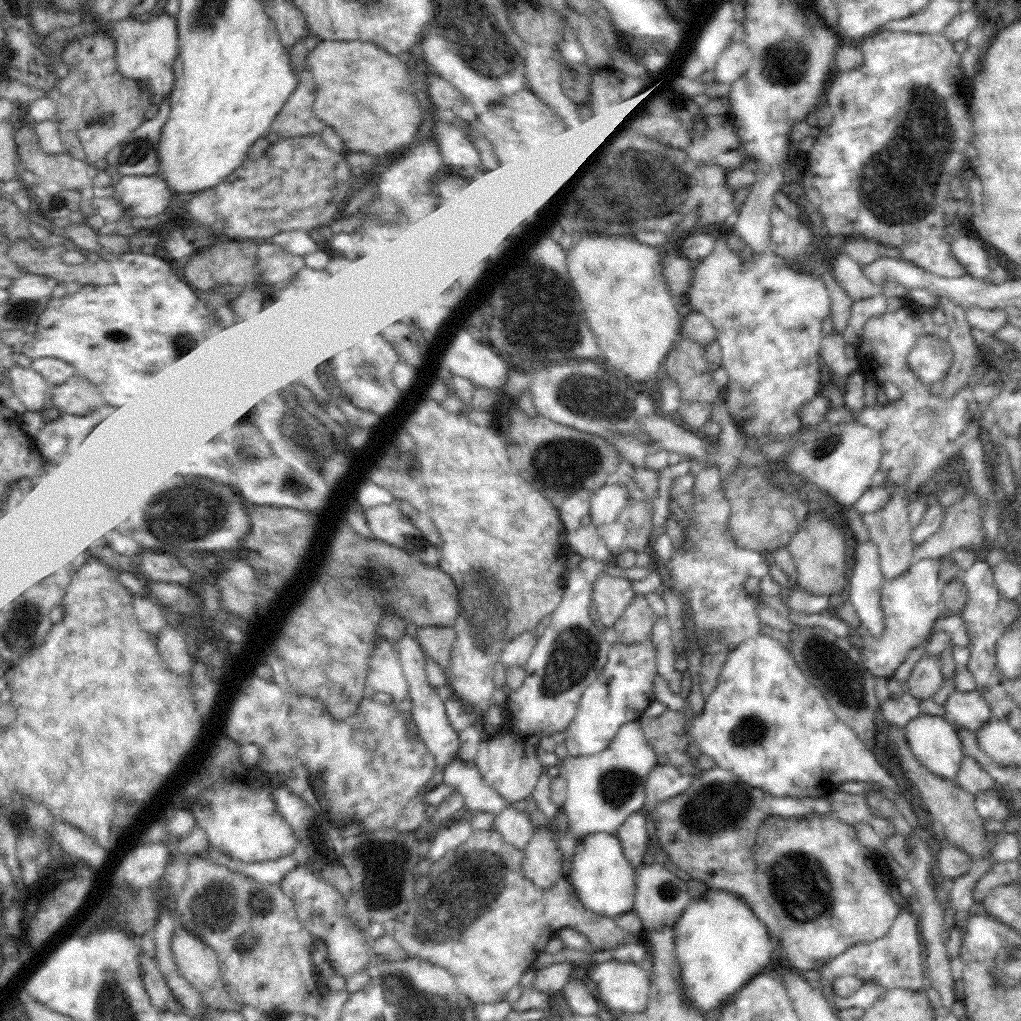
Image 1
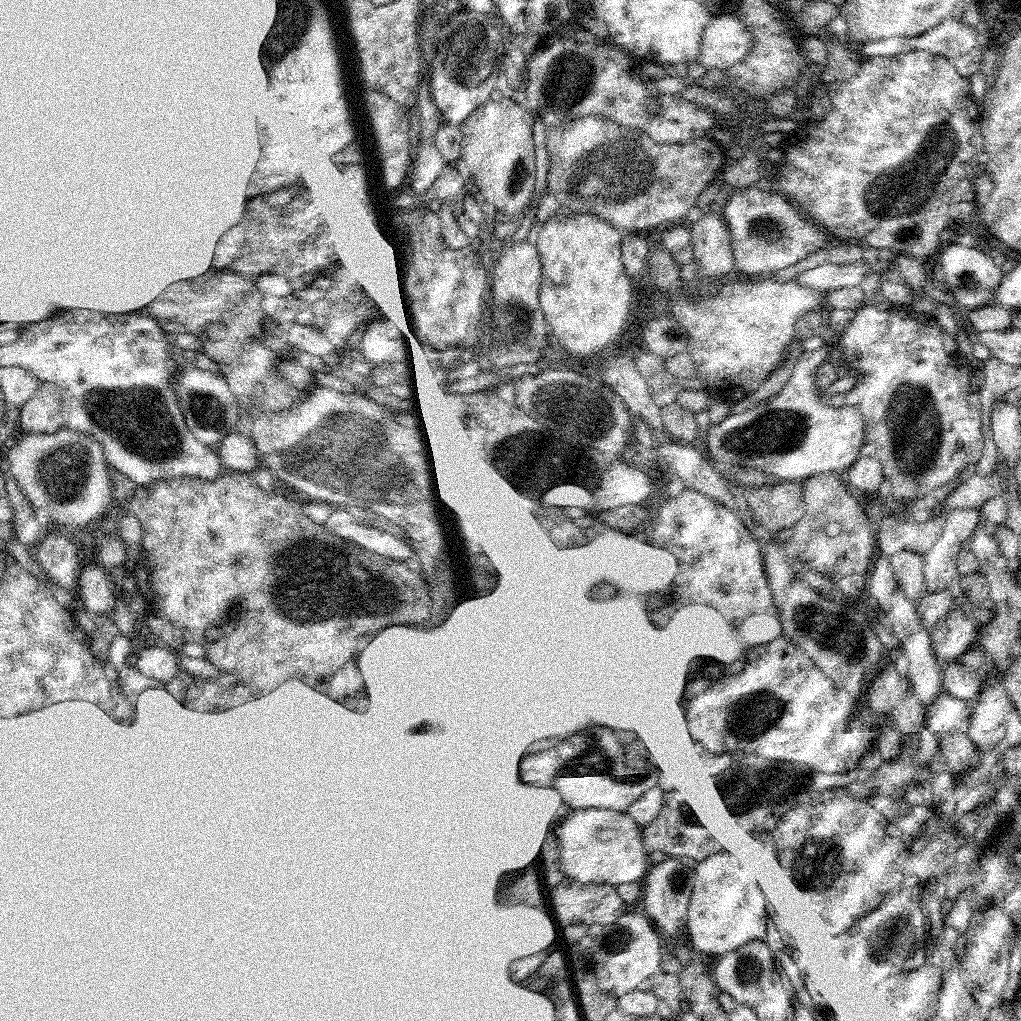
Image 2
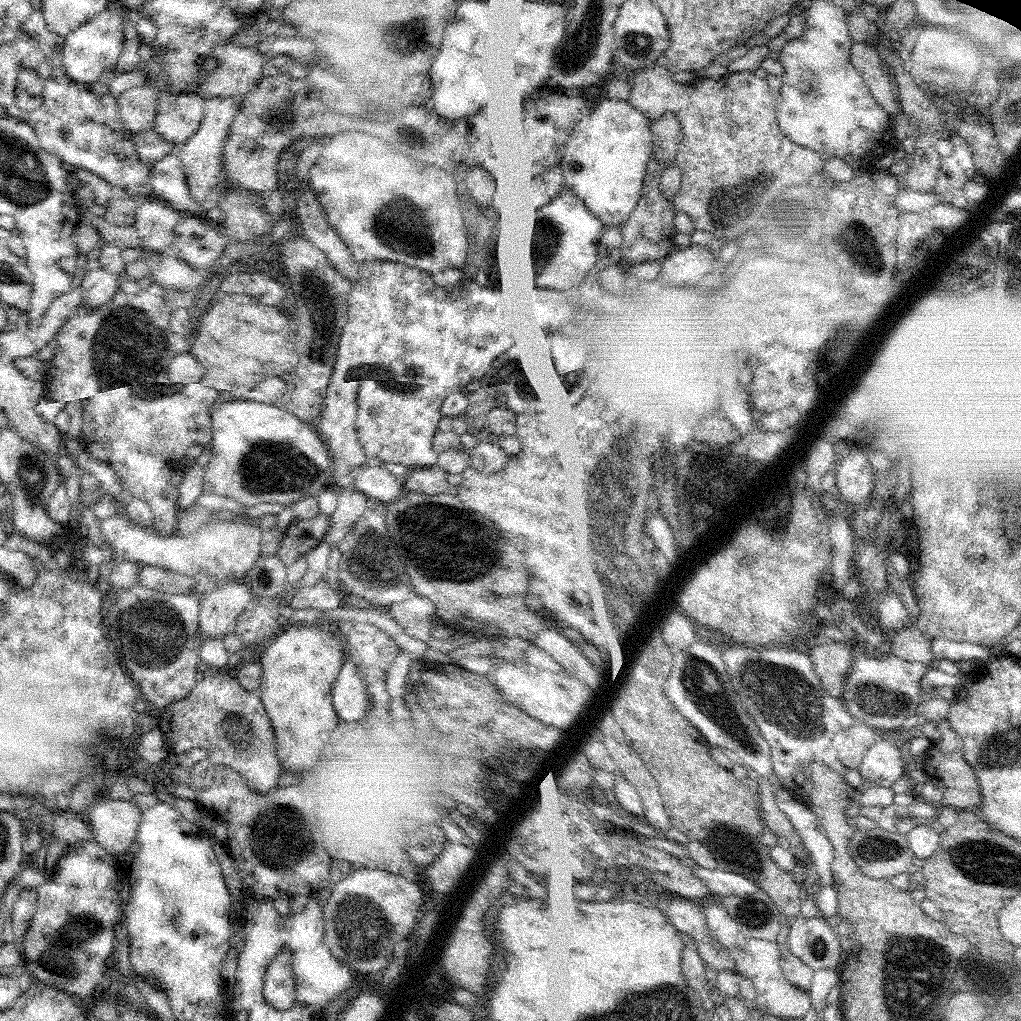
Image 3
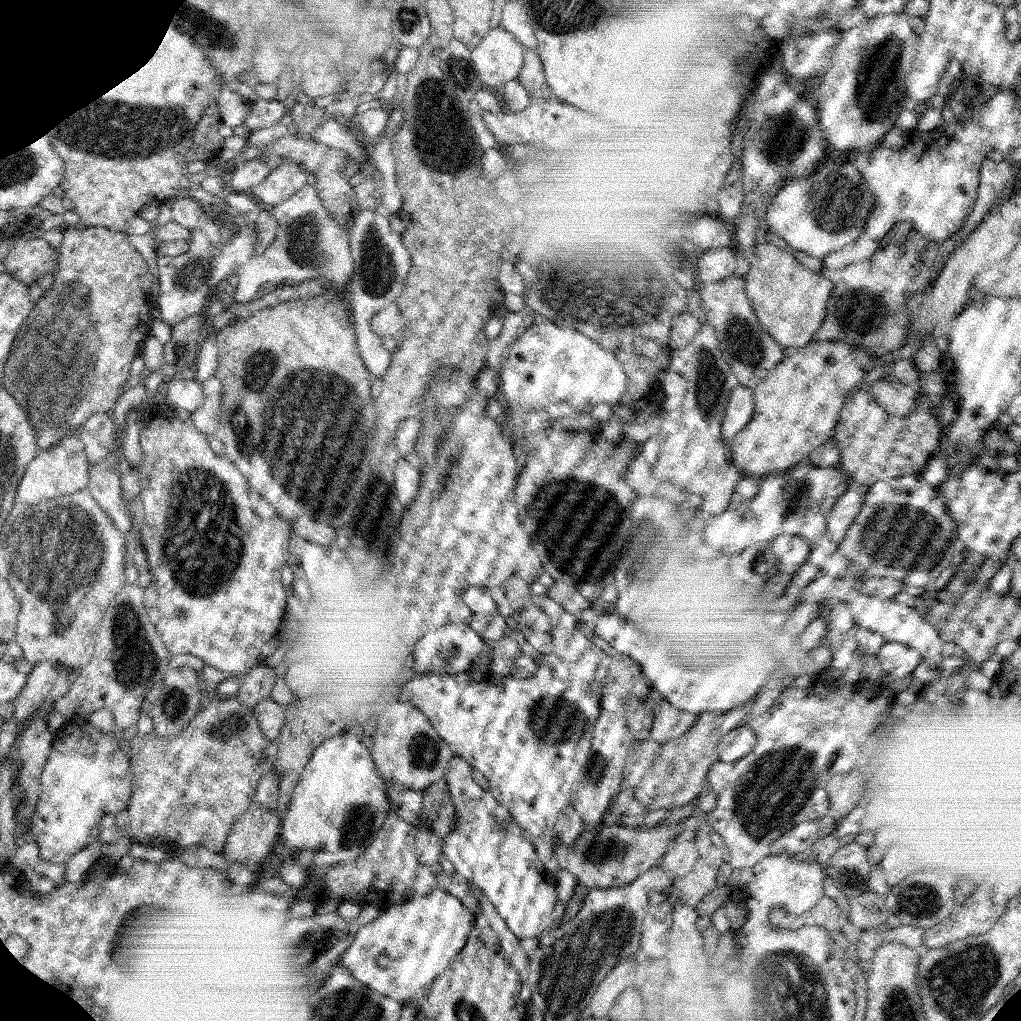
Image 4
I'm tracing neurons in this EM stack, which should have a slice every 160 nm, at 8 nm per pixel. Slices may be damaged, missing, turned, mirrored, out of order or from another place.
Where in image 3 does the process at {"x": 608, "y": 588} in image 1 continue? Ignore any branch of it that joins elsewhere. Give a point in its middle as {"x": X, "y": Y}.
{"x": 500, "y": 421}

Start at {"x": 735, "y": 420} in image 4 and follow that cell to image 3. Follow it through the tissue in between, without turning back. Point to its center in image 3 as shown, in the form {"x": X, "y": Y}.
{"x": 350, "y": 698}

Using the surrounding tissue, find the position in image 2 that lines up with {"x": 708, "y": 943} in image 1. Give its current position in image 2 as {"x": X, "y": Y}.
{"x": 709, "y": 913}

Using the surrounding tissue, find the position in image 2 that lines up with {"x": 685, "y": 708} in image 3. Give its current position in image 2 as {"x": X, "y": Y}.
{"x": 217, "y": 382}

